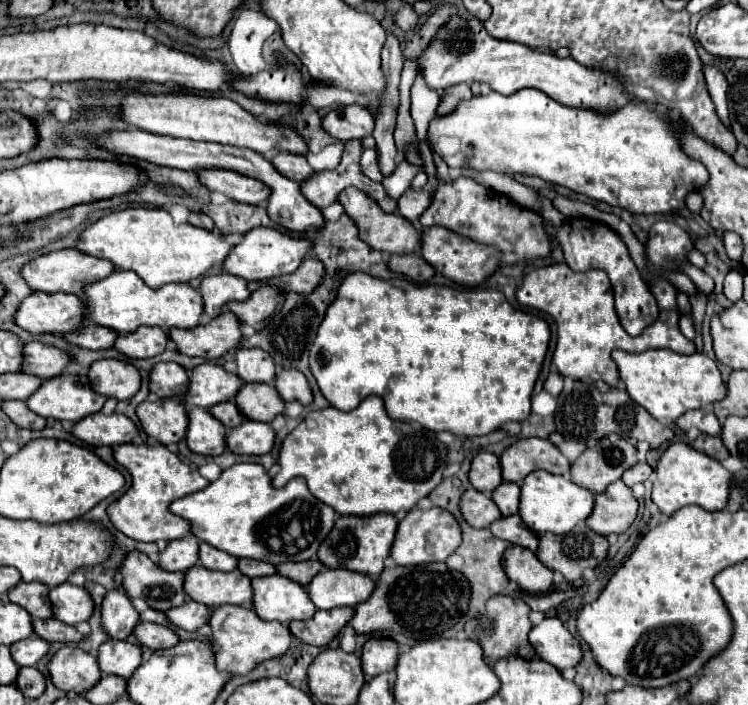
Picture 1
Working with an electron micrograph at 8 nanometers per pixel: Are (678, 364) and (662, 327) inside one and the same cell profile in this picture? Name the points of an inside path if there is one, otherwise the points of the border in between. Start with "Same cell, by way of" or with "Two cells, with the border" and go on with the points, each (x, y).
Two cells, with the border (613, 351), (642, 352), (648, 349), (671, 349), (676, 353), (684, 355), (692, 355), (692, 353), (697, 352)

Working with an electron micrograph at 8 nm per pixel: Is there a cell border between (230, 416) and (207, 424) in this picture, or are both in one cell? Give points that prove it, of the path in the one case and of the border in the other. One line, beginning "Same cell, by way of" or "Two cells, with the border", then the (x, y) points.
Two cells, with the border (208, 410), (212, 414), (212, 417), (215, 417), (217, 419), (217, 422), (226, 427), (227, 430)

